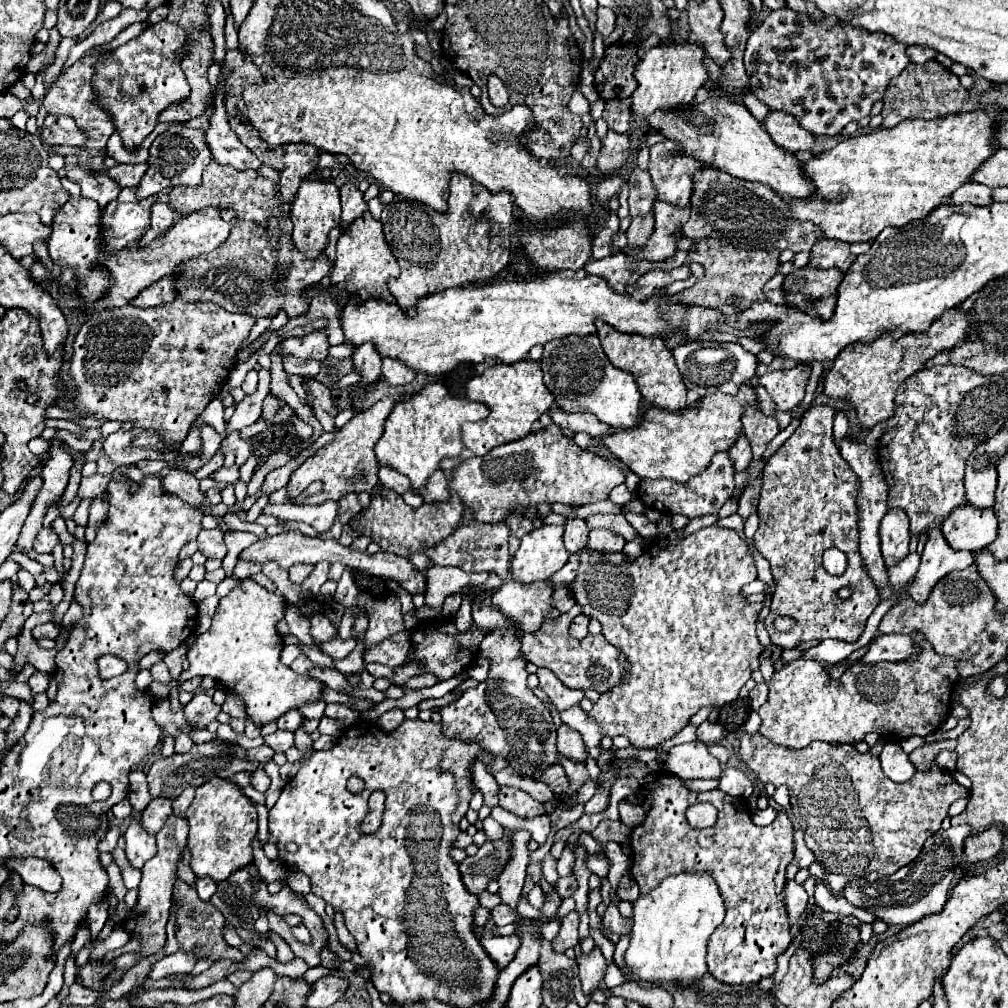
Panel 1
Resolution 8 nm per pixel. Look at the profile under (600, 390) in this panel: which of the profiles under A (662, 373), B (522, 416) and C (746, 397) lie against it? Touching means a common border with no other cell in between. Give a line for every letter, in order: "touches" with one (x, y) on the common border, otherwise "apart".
A: touches (618, 367)
B: touches (546, 385)
C: touches (631, 427)

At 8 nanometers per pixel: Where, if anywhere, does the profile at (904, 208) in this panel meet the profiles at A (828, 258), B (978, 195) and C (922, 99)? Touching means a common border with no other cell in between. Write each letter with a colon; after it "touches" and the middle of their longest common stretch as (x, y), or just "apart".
A: touches (836, 239)
B: touches (955, 189)
C: touches (919, 118)

